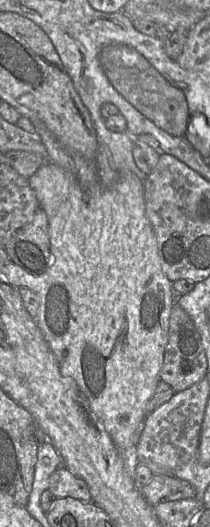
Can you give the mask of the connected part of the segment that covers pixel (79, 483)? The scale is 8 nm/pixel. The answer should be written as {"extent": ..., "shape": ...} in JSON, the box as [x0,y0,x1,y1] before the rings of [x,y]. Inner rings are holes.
{"extent":[48,467,91,502],"shape":[[[59,467],[48,479],[48,488],[56,498],[71,497],[83,502],[91,501],[87,483],[72,474],[66,467]]]}

